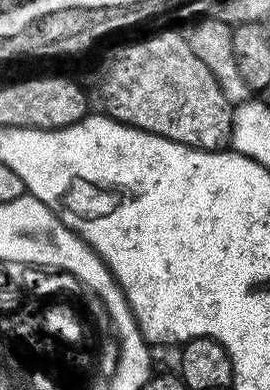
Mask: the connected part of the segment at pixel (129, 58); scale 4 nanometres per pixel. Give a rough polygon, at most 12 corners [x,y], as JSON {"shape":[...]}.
{"shape":[[160,30],[105,80],[111,118],[185,147],[231,143],[232,104]]}

